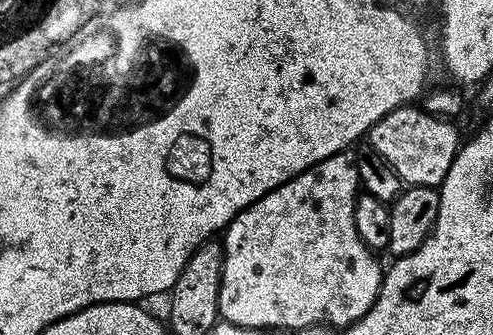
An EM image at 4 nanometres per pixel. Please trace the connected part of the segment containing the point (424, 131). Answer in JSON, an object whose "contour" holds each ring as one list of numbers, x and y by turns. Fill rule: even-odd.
{"contour":[[407,105,392,109,368,133,369,150,380,153,392,169,401,177,403,184,412,187,441,188,448,169,460,146,458,131,449,118,434,116,426,112,422,105]]}

